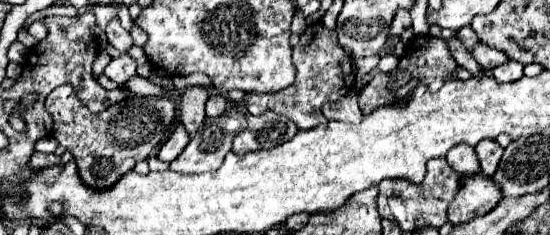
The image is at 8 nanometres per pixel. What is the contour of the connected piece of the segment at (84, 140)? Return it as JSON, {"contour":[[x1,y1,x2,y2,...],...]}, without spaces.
{"contour":[[69,84,53,90,45,100,47,112,53,116,53,138,65,146,75,158,81,182,93,190,107,190,125,172,133,170,137,162,147,160,155,146,163,144,175,126,175,100,169,96,135,96,129,94,121,104,115,104,101,114,93,114,75,96]]}

